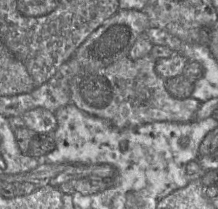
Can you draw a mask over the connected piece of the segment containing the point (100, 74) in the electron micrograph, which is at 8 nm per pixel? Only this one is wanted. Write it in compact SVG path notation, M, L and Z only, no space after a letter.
M148 54L132 60L128 56L96 71L84 71L70 82L70 99L78 109L104 119L119 129L132 128L153 122L193 122L201 102L193 97L177 99L166 89L166 80L160 77L156 70L156 59Z

